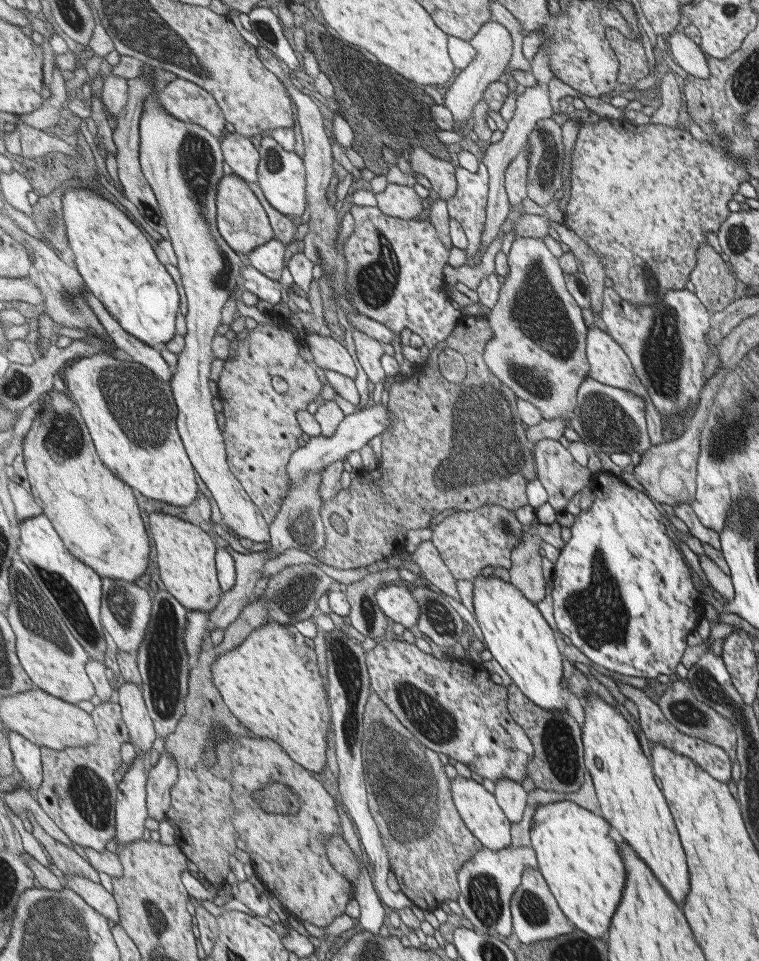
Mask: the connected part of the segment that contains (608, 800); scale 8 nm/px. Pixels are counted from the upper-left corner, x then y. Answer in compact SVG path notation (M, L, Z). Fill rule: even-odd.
M587 694L582 699L584 721L582 741L585 747L583 758L601 809L601 816L611 823L615 835L625 841L650 867L651 874L667 886L667 894L675 902L683 902L689 880L685 856L677 838L677 829L662 792L659 792L649 760L643 756L639 742L631 726L621 714L595 694Z

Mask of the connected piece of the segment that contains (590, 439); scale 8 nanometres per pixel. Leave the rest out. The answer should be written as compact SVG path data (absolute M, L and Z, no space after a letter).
M587 376L576 388L575 407L569 414L568 426L594 453L629 455L637 452L641 455L652 445L646 434L644 417L644 403L639 396L598 383Z

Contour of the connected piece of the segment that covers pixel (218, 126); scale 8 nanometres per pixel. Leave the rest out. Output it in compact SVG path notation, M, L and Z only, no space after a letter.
M178 77L159 89L159 92L160 103L174 117L202 126L218 137L226 134L226 114L210 91L186 78Z

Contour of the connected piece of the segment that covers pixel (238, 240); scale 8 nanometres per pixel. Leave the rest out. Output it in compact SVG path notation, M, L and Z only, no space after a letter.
M231 173L225 175L218 186L218 227L223 238L240 254L249 255L255 248L274 239L275 231L261 198L243 177Z

